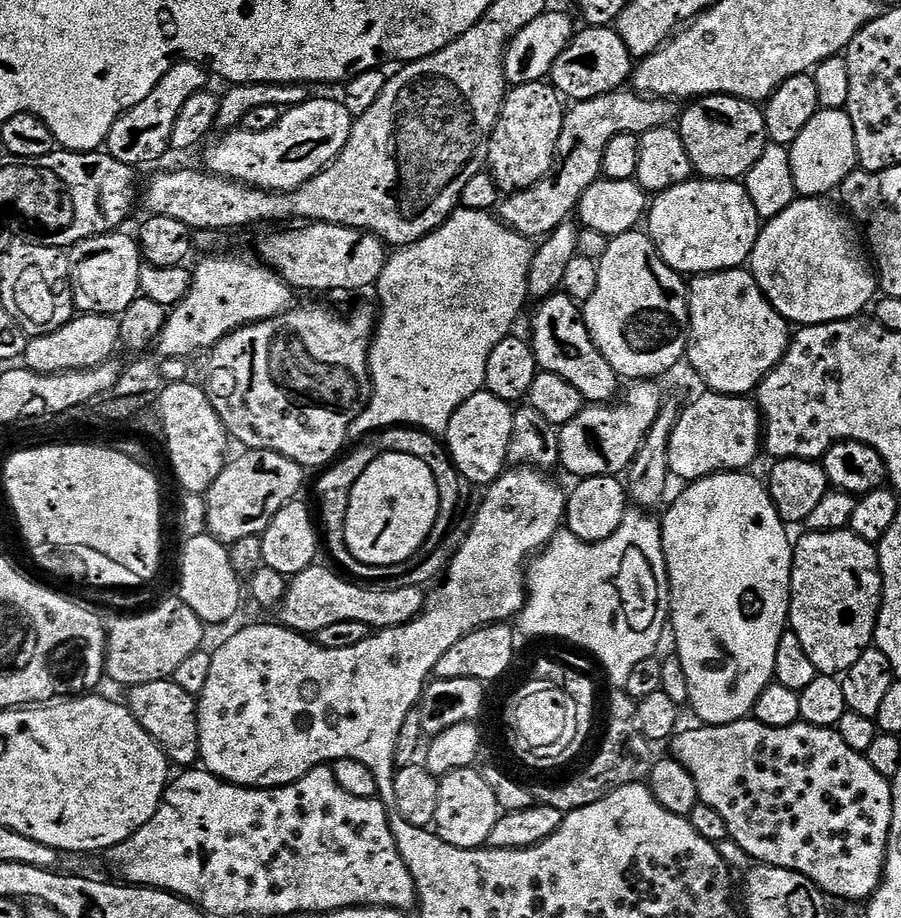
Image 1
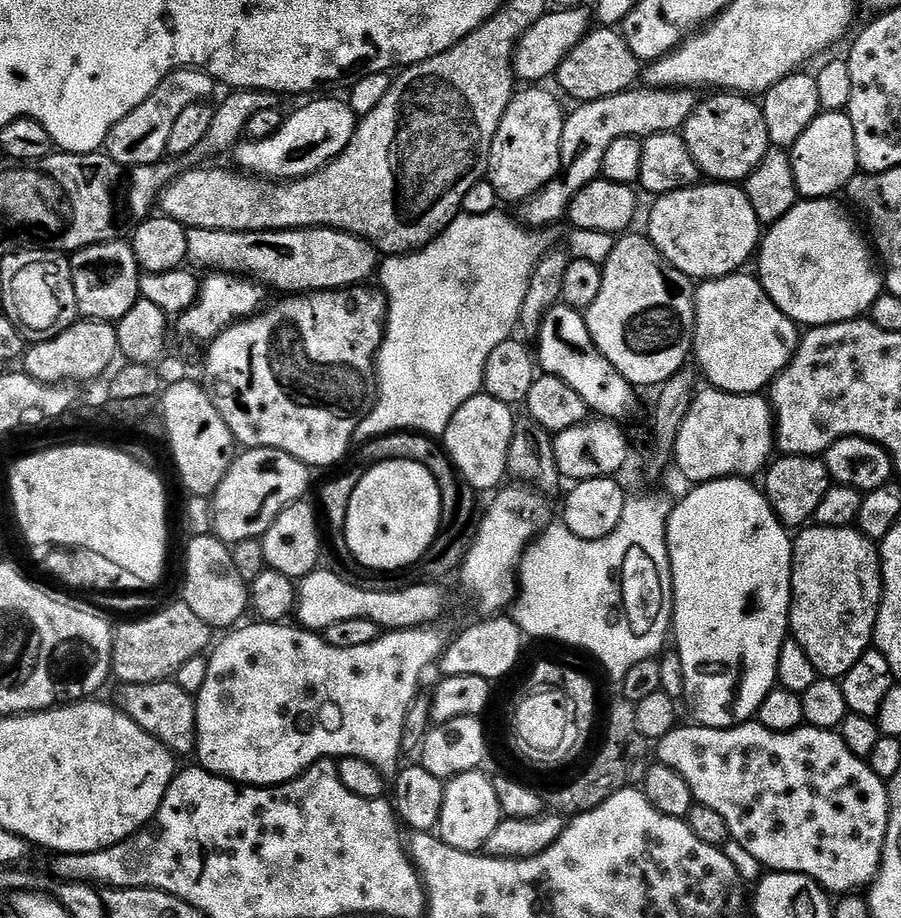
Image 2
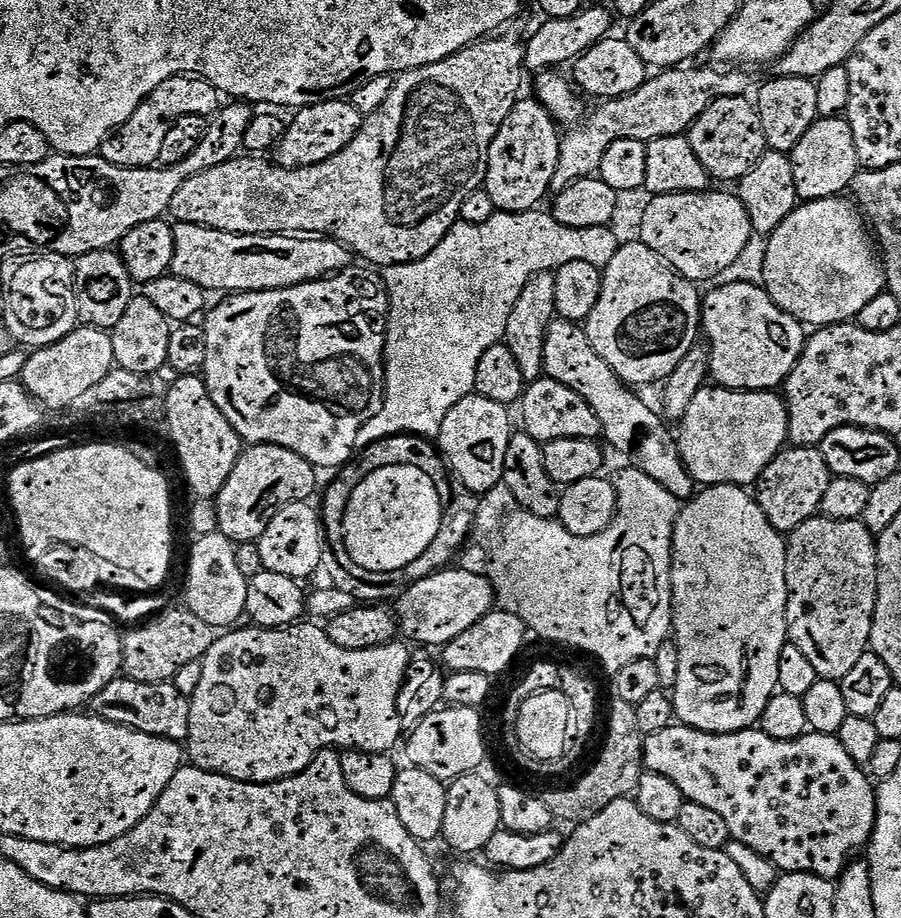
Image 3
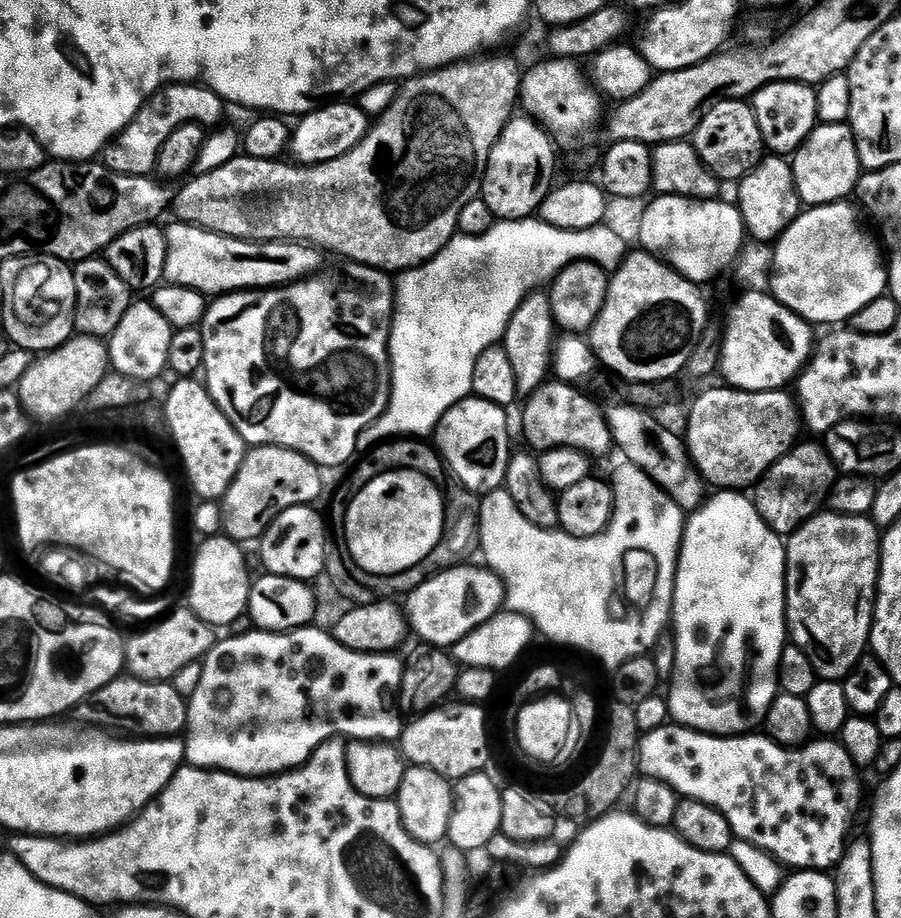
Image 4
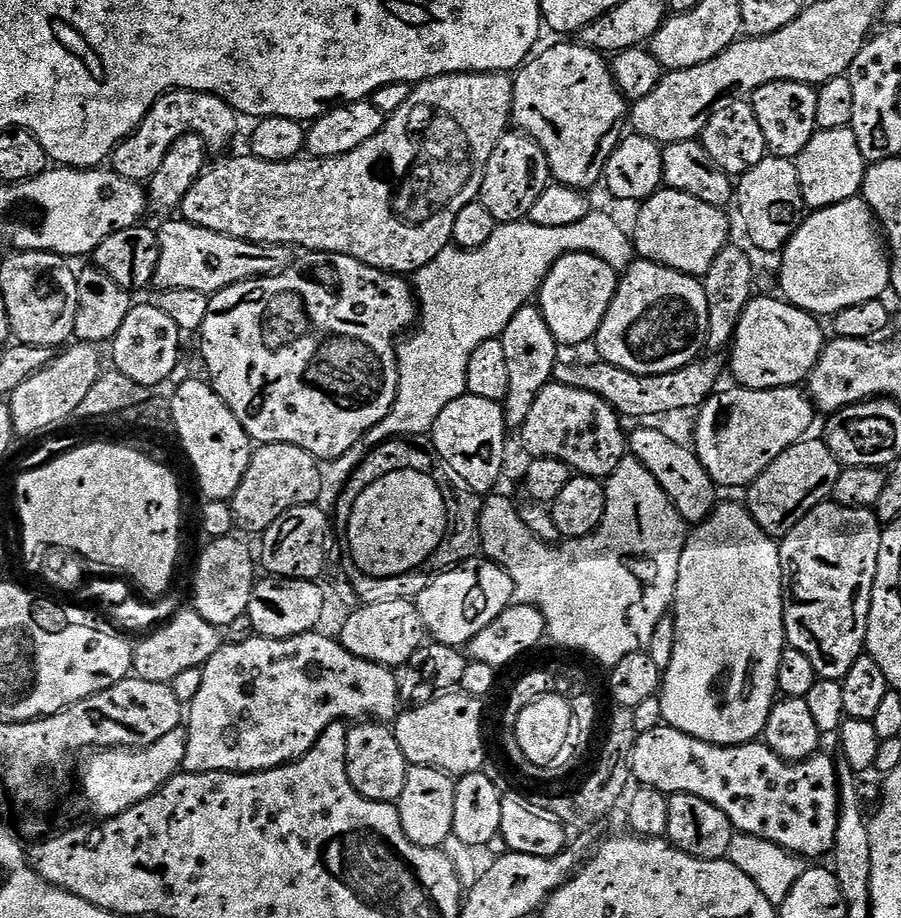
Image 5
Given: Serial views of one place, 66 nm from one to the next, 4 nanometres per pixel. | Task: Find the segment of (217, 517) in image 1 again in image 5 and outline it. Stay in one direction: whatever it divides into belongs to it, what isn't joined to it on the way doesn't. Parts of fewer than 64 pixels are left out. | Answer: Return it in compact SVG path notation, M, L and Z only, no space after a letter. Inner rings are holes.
M261 444L253 451L252 461L230 501L237 525L262 534L286 510L294 506L315 504L318 490L322 490L320 464L306 450L289 444Z

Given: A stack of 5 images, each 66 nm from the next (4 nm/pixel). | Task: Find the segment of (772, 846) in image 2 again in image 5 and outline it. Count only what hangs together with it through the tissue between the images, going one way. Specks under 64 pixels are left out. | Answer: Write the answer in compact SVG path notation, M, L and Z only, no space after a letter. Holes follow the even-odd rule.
M661 726L636 737L630 761L630 776L637 785L657 788L665 794L697 795L725 812L737 833L757 836L793 852L799 857L827 857L832 850L834 830L838 826L840 783L836 777L837 761L825 754L809 760L789 762L763 742L750 744L711 744L687 736L682 730Z

